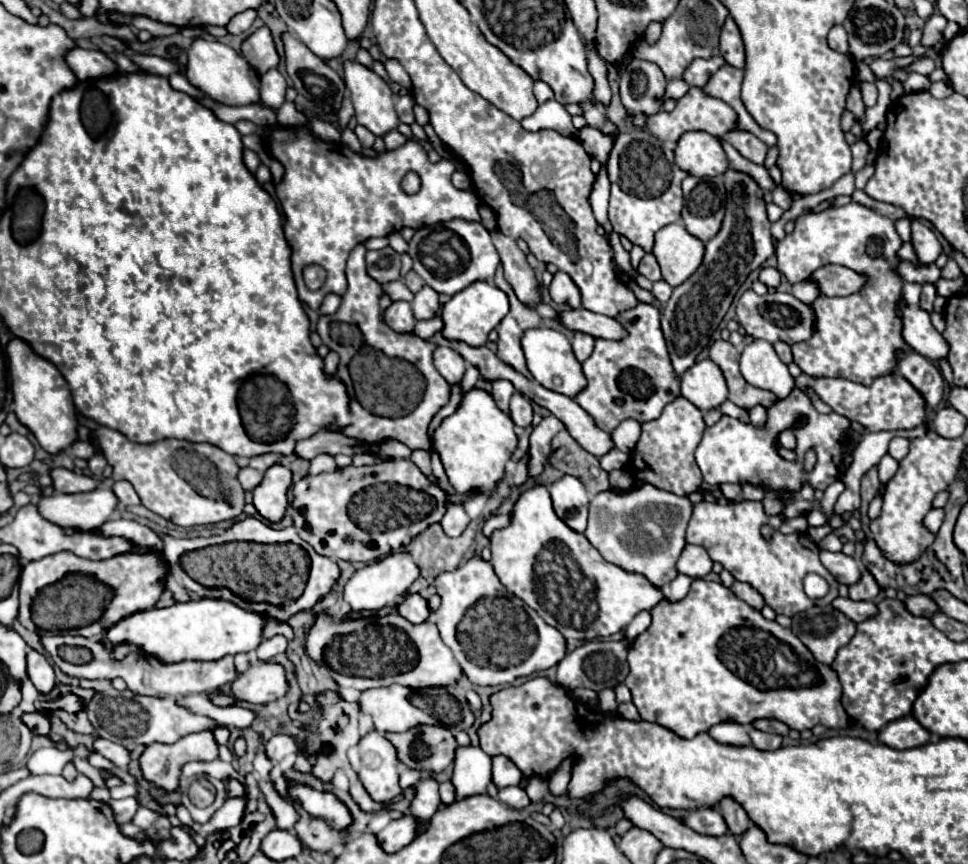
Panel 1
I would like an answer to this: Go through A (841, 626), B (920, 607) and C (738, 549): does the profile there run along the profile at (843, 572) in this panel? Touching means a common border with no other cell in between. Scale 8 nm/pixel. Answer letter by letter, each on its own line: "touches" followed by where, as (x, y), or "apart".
A: apart
B: apart
C: touches (827, 569)

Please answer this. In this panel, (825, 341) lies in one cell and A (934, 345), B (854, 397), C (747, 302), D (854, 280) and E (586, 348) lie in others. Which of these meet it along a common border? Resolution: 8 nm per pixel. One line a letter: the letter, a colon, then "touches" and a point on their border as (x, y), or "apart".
A: touches (902, 320)
B: touches (848, 379)
C: touches (811, 328)
D: touches (844, 267)
E: apart

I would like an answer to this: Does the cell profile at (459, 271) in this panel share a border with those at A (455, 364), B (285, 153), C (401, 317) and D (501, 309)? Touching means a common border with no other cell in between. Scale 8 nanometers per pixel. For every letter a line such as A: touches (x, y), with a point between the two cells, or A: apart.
A: apart
B: touches (447, 221)
C: apart
D: touches (470, 284)

